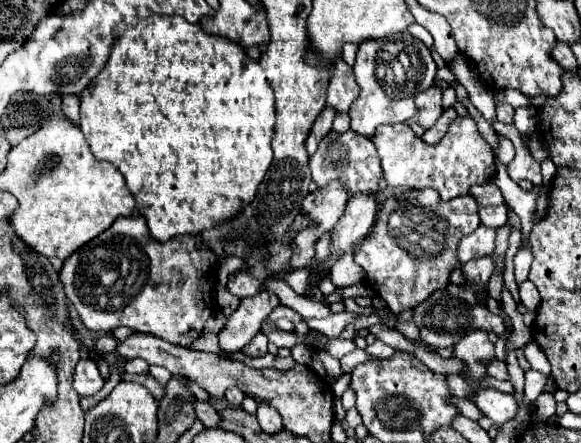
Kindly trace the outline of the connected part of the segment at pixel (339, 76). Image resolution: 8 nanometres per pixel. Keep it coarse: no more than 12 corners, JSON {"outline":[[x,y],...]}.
{"outline":[[336,59],[326,105],[348,113],[358,97],[353,68]]}

